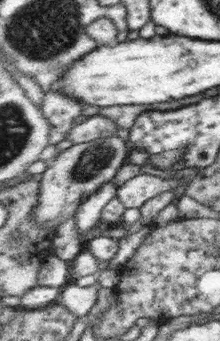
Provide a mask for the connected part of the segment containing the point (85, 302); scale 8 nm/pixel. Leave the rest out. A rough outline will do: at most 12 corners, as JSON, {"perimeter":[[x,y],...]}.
{"perimeter":[[99,277],[90,286],[62,288],[56,304],[78,318],[98,302]]}

